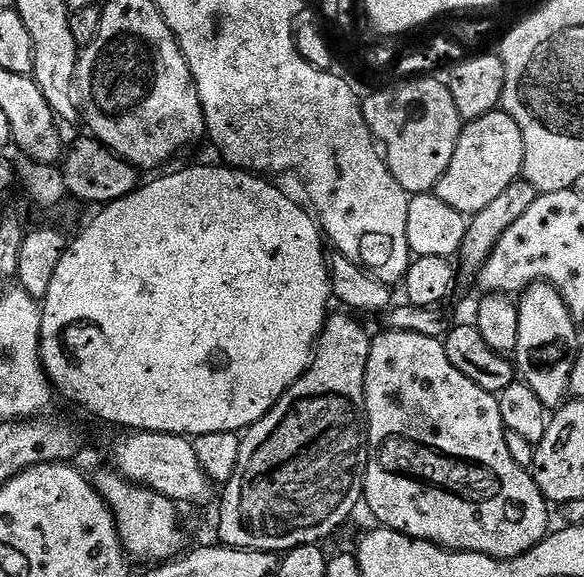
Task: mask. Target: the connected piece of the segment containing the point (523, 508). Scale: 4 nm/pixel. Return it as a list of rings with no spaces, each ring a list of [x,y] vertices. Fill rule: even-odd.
[[[384,331],[372,338],[369,347],[369,358],[367,359],[367,371],[365,372],[365,417],[367,418],[367,456],[365,458],[365,479],[363,482],[363,501],[369,509],[378,517],[380,524],[387,529],[394,529],[400,533],[405,533],[407,536],[419,541],[429,541],[433,545],[439,545],[442,549],[451,549],[462,553],[482,553],[488,557],[496,557],[498,561],[509,561],[512,557],[523,555],[527,551],[531,551],[536,545],[544,539],[550,532],[549,526],[549,509],[550,502],[545,500],[544,495],[539,491],[539,487],[535,483],[532,472],[523,467],[519,467],[519,463],[515,463],[515,459],[511,459],[511,451],[507,451],[507,432],[503,423],[503,415],[499,411],[499,403],[494,394],[483,391],[483,387],[479,387],[479,383],[471,383],[471,379],[467,379],[467,375],[463,375],[458,369],[453,366],[451,359],[447,359],[447,351],[444,344],[438,338],[428,337],[427,335],[415,335],[414,333],[398,333],[396,331]]]

